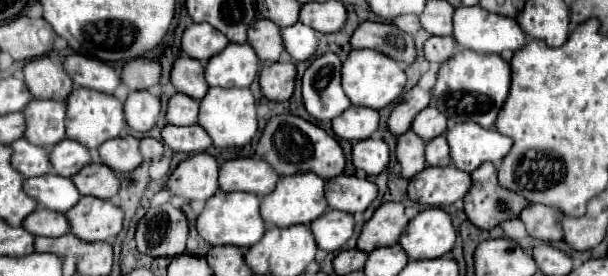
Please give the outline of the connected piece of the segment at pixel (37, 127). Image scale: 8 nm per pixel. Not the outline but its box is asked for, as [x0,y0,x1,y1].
[26,101,66,147]

